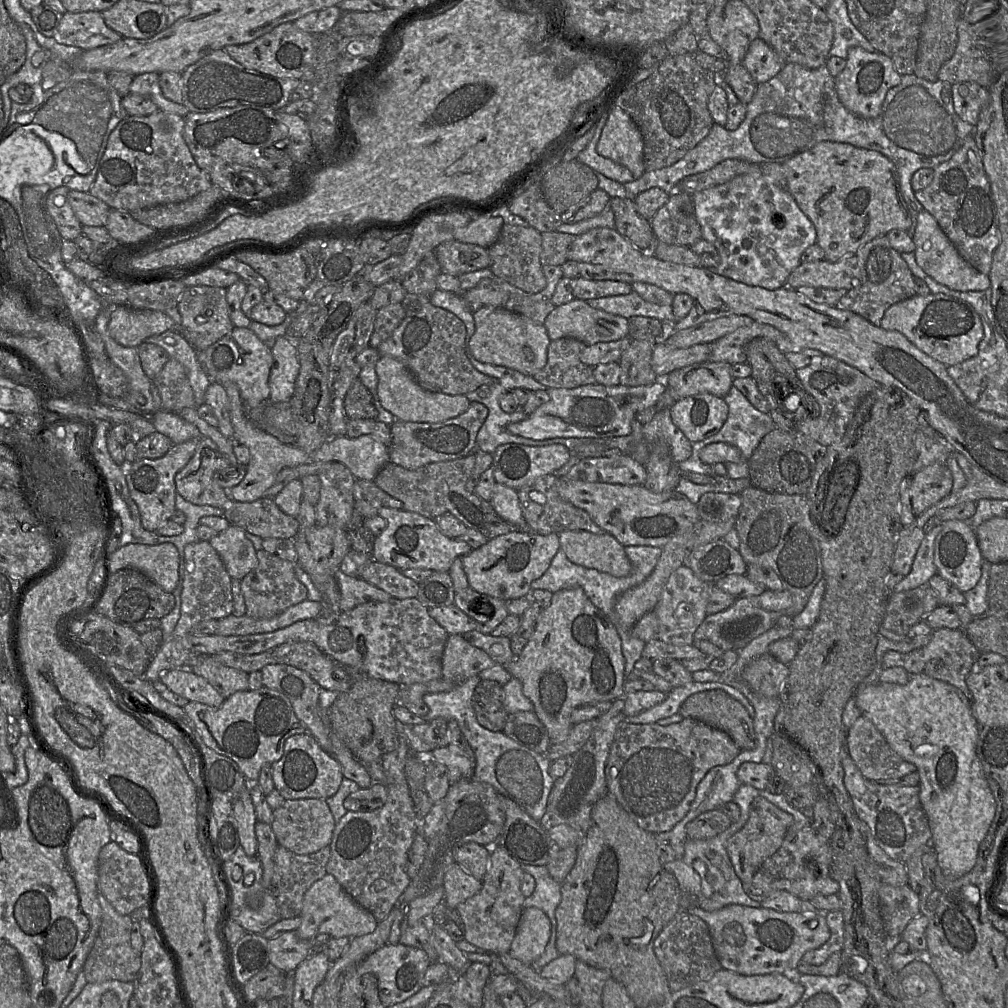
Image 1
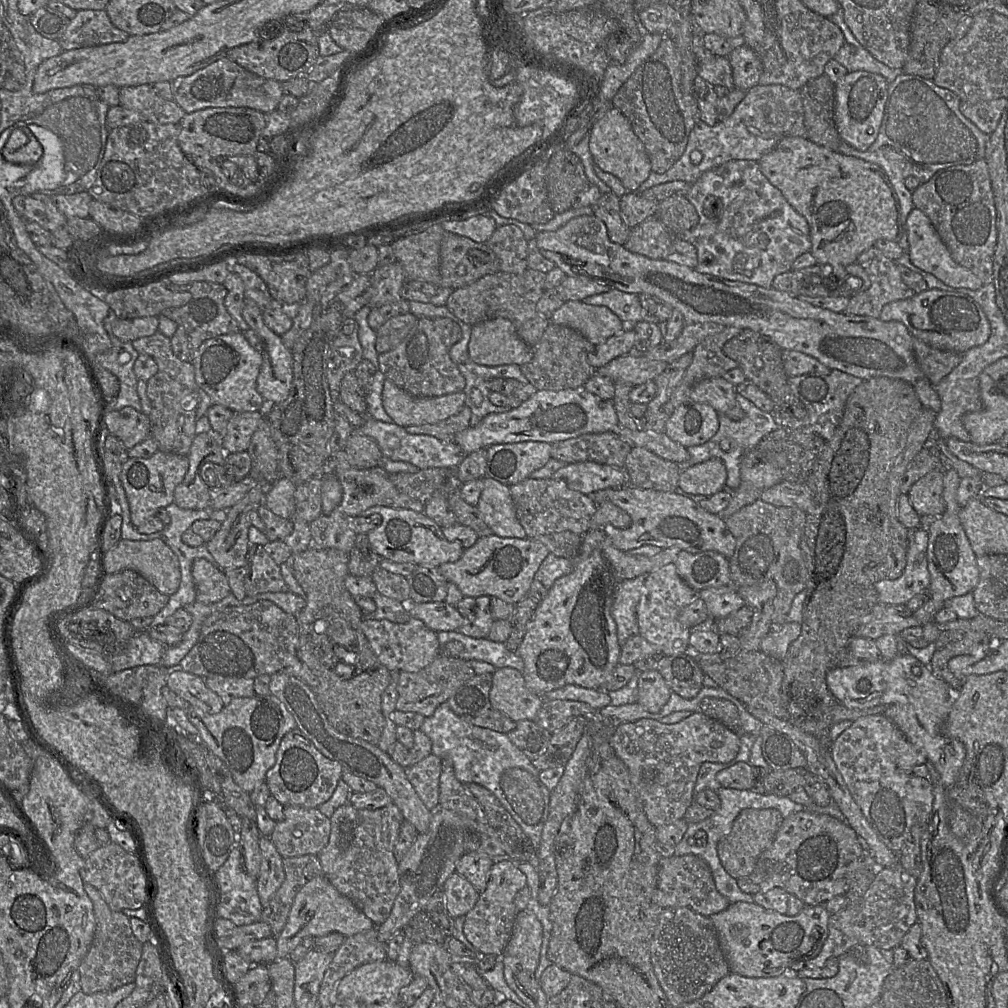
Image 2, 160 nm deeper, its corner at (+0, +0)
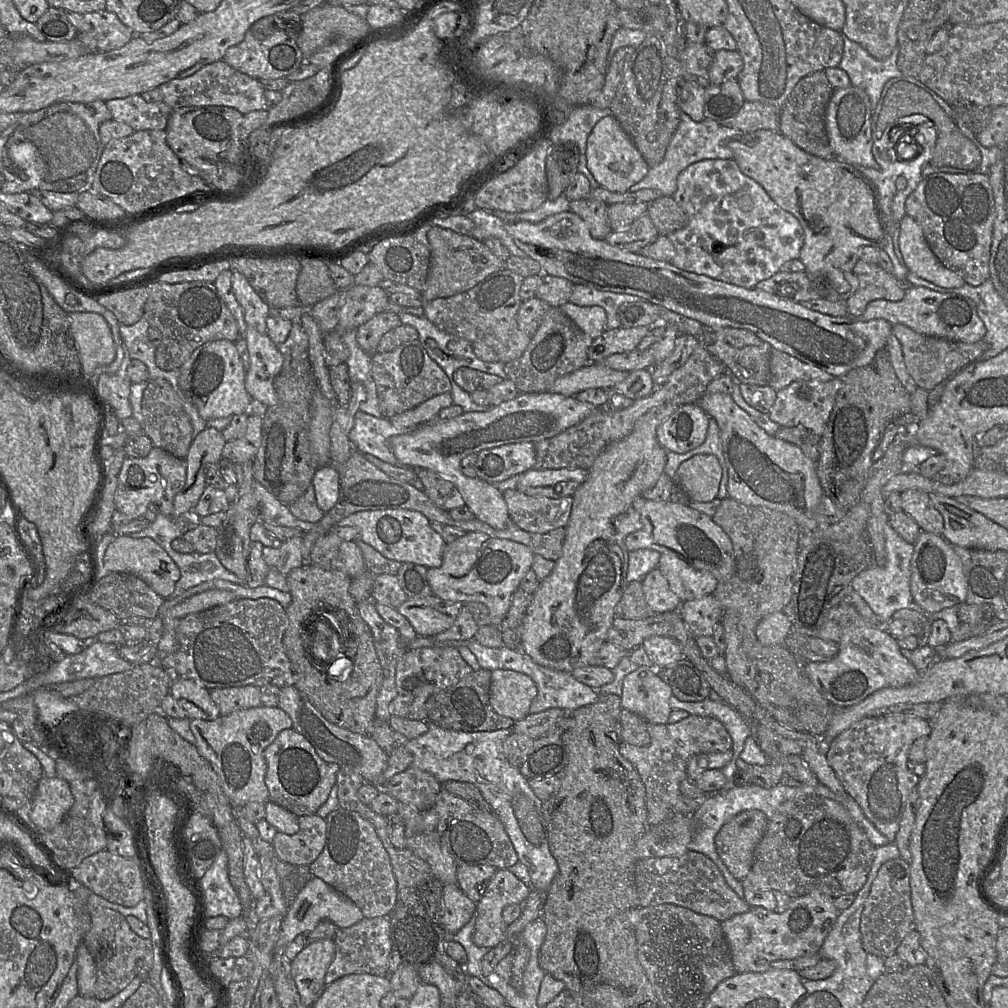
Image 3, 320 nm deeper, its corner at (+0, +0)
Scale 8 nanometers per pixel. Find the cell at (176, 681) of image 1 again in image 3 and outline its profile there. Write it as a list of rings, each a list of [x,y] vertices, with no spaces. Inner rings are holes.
[[[176,677],[169,692],[186,711],[189,719],[215,720],[220,715],[210,691],[200,682],[185,677]]]

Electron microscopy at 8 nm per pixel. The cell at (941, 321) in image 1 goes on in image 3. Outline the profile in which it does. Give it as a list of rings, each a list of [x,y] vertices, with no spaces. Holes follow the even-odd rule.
[[[910,285],[906,291],[905,296],[900,301],[889,300],[875,300],[871,301],[865,312],[860,317],[855,317],[862,321],[869,321],[874,319],[884,319],[893,326],[896,324],[903,324],[917,333],[943,338],[956,342],[975,343],[982,340],[986,335],[986,327],[978,315],[975,303],[968,297],[956,293],[940,293],[930,290],[925,287],[918,287]]]

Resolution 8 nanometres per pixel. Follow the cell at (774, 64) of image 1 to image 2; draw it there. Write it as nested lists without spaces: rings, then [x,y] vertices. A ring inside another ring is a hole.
[[[744,44],[734,49],[728,59],[732,67],[735,88],[747,91],[758,85],[763,72],[763,64],[749,46]]]

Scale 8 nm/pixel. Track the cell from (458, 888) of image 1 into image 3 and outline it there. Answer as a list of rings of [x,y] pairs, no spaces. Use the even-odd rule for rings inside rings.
[[[456,884],[443,887],[442,927],[451,936],[466,925],[476,910],[472,901]]]

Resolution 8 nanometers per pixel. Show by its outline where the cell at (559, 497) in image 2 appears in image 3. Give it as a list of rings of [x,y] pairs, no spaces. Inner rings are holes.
[[[516,488],[507,489],[502,494],[511,521],[522,530],[544,534],[568,524],[572,496],[551,499],[526,495]]]

